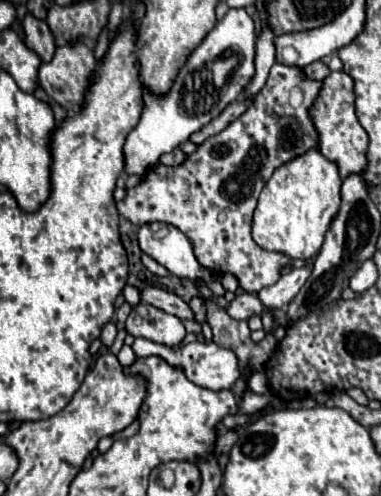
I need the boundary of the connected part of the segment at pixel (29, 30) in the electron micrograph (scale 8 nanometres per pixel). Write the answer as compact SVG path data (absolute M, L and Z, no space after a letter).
M27 15L23 21L23 29L25 29L27 47L31 51L35 51L41 61L49 63L55 55L55 41L53 41L53 35L51 35L47 23L35 19L33 15Z

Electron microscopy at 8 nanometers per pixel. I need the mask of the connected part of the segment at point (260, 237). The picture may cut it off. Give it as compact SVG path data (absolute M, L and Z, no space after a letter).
M317 149L281 165L261 191L253 217L253 239L259 247L283 253L289 259L309 261L321 249L325 231L341 205L341 177L335 163L327 161Z

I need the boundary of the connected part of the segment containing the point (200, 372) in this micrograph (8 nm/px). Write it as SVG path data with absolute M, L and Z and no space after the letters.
M135 339L135 343L131 345L135 355L137 357L161 357L163 361L167 361L169 365L179 365L183 367L185 375L189 381L205 387L205 389L211 389L211 391L223 391L223 389L231 389L233 383L237 383L237 379L241 377L241 369L239 369L239 359L233 351L225 349L225 347L219 347L217 343L189 343L187 347L165 347L165 345L159 345L159 343L153 343L153 341L147 341L147 339Z

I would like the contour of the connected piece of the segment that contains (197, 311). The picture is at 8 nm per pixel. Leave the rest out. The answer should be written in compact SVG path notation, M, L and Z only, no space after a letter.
M193 297L189 301L189 307L191 307L193 315L195 315L195 321L203 325L205 323L205 303L203 303L203 297Z

